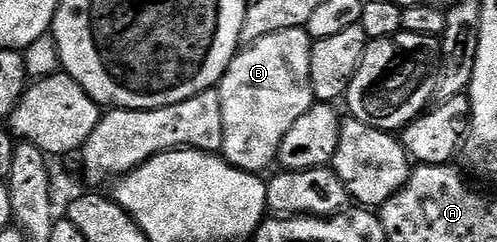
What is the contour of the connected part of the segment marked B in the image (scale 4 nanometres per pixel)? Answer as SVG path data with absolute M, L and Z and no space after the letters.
M306 27L290 28L289 30L277 30L273 34L265 34L265 38L257 38L253 43L240 47L239 51L235 53L231 60L231 65L225 70L222 80L217 85L219 97L221 98L221 122L223 123L223 150L221 155L234 168L239 168L243 172L266 173L266 168L270 164L274 165L276 163L279 147L285 138L285 134L289 134L289 130L293 130L297 118L301 118L301 114L308 112L311 105L316 103L313 86L309 78L309 58L311 57L312 43L311 35L307 33Z

